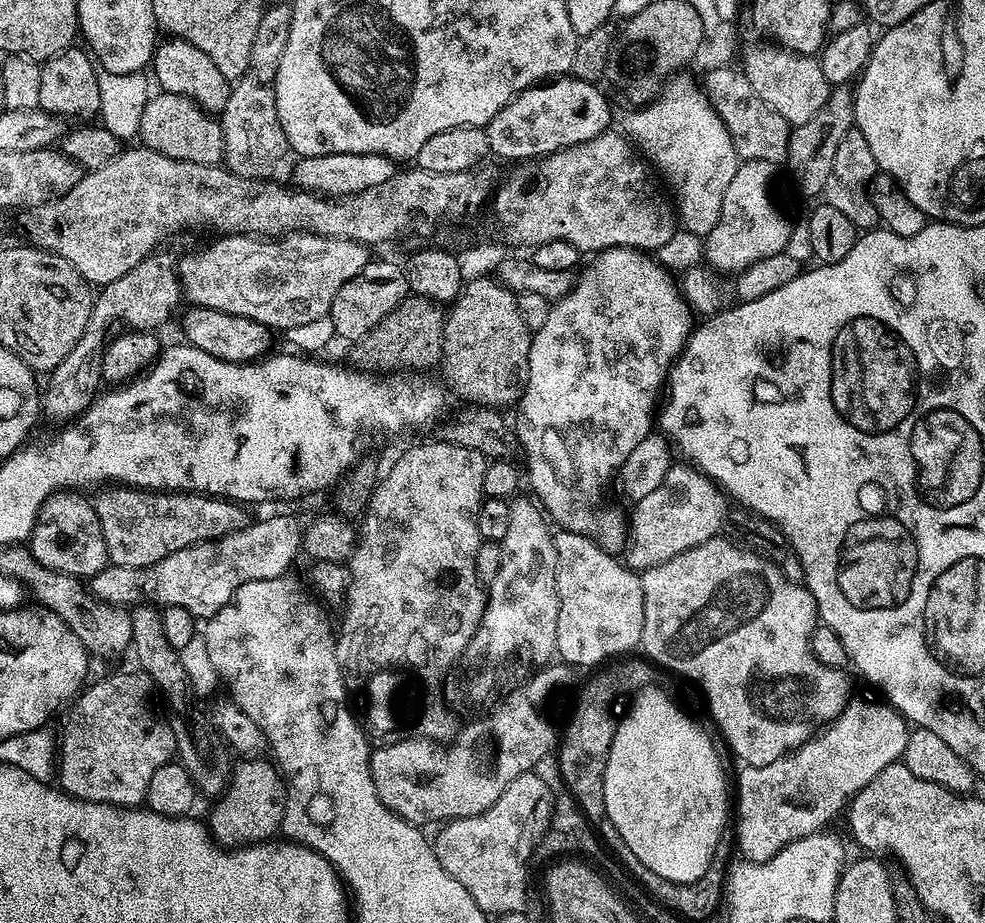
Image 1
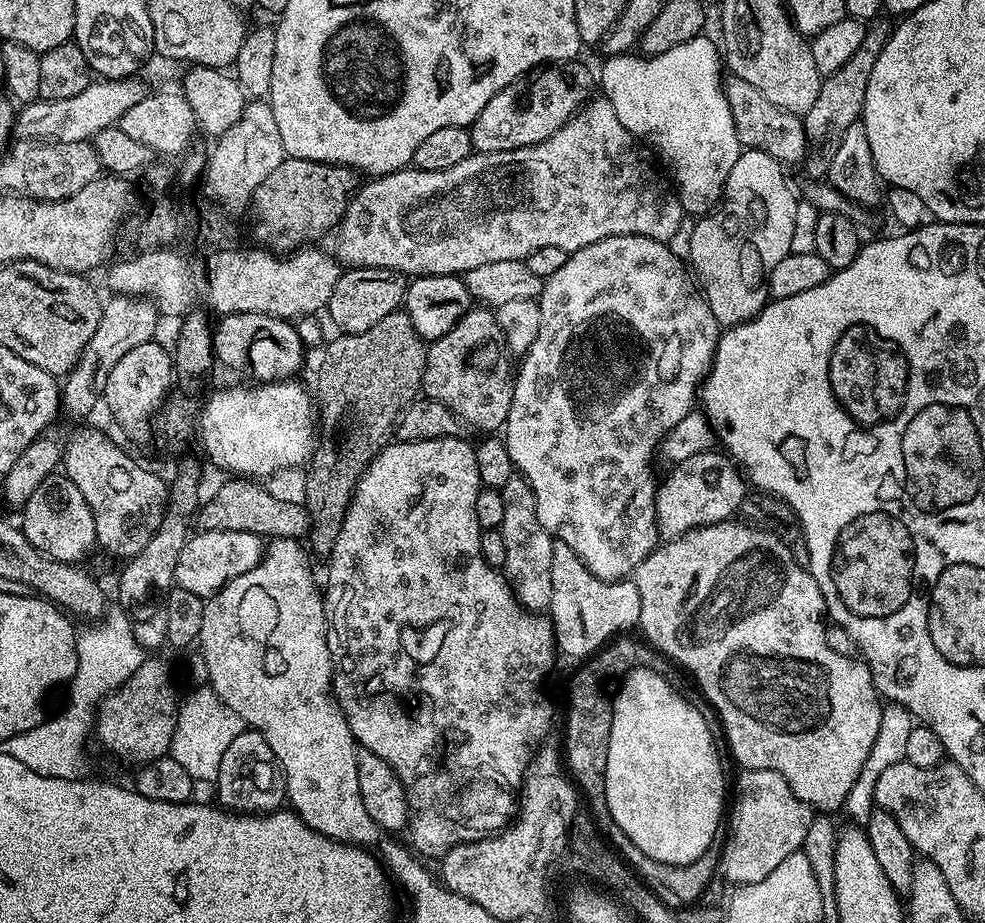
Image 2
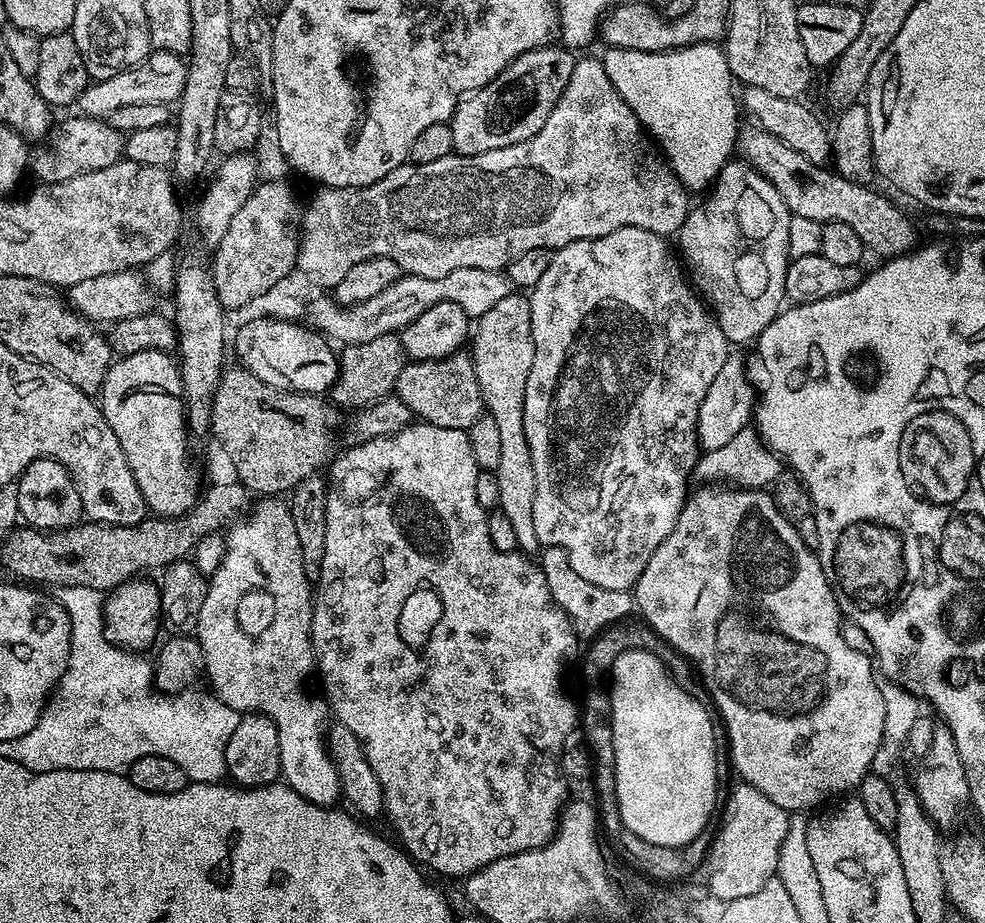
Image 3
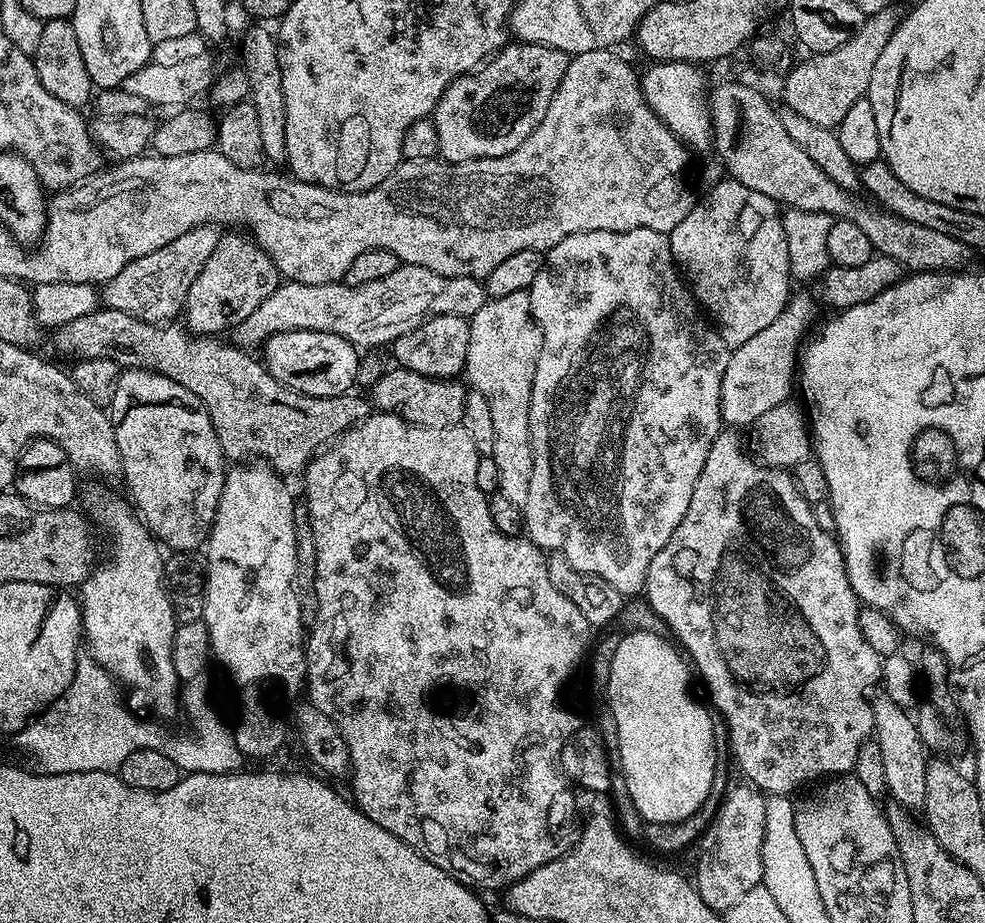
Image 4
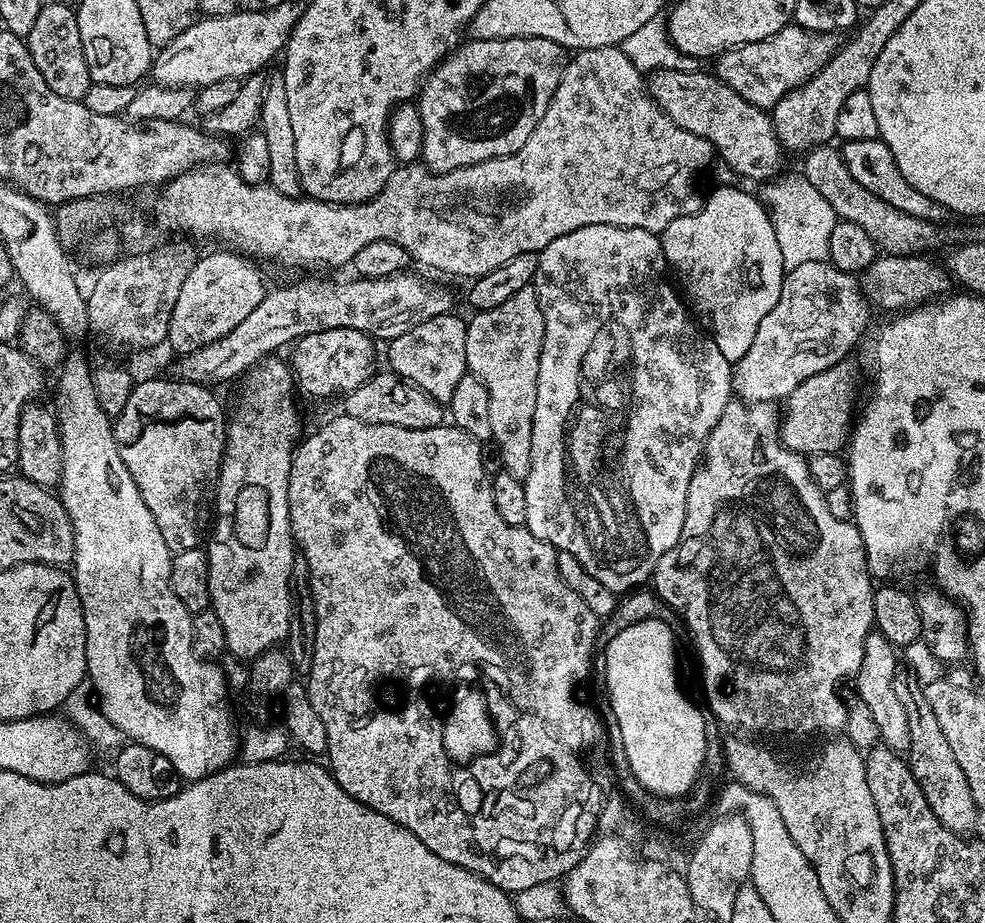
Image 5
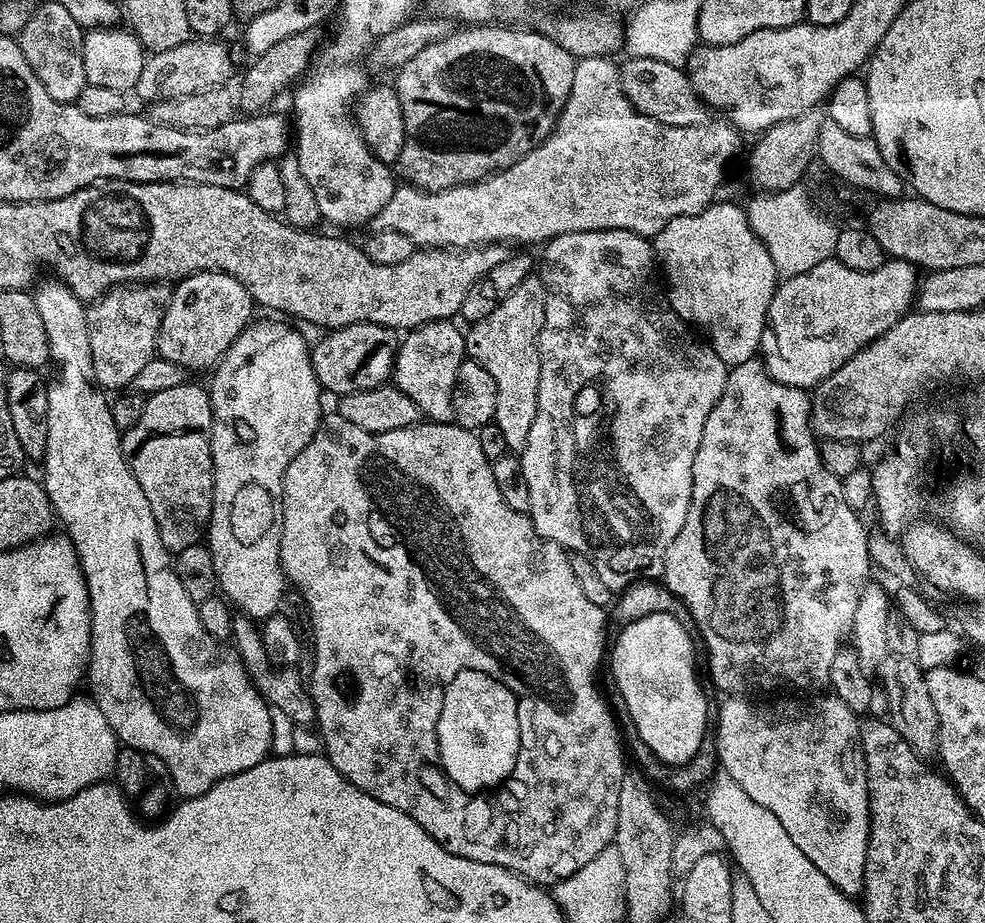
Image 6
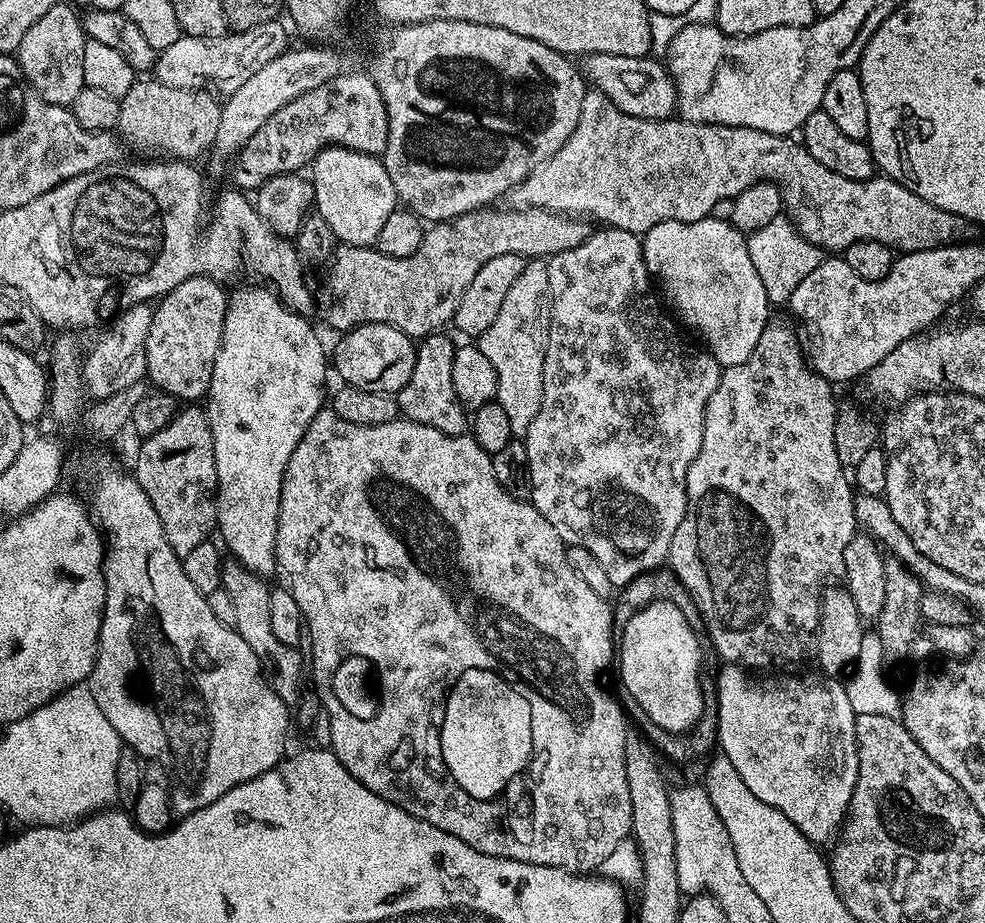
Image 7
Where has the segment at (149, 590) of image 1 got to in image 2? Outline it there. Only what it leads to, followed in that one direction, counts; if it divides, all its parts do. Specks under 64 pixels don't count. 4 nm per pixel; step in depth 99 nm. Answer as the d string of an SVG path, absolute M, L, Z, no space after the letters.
M200 530L189 535L182 554L178 554L175 583L190 594L211 598L225 588L230 581L254 570L265 558L265 537L238 530Z

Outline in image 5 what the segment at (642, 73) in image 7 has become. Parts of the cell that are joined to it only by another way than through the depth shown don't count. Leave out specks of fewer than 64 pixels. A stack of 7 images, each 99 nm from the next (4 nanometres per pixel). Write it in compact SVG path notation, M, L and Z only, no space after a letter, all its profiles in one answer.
M658 70L647 77L646 87L670 122L682 126L682 130L690 130L690 134L698 134L698 138L709 140L730 171L759 182L774 181L781 175L786 152L774 134L771 115L746 102L738 90L730 90L730 86L711 71Z

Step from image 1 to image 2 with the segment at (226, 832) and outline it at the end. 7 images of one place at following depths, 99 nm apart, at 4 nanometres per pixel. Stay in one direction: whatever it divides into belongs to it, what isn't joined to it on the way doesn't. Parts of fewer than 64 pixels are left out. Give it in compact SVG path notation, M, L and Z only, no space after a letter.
M252 729L236 738L219 767L219 778L215 781L218 787L219 805L227 811L238 814L267 814L283 807L287 799L284 772L262 734Z

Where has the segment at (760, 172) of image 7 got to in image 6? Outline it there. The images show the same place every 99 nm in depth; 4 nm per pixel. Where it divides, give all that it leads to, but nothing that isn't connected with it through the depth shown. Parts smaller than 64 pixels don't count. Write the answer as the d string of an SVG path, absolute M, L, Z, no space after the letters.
M586 56L576 61L574 82L570 85L570 94L566 98L564 109L556 118L556 127L537 148L527 152L521 160L514 162L508 168L491 172L489 176L484 176L482 179L469 184L459 184L453 188L438 190L437 192L424 192L420 188L411 186L397 186L390 202L386 202L386 206L382 206L382 210L371 220L370 224L373 229L398 230L398 234L406 234L406 238L410 238L410 242L424 248L447 248L449 250L479 248L485 244L503 244L505 246L537 244L540 246L551 240L553 236L561 236L571 232L597 232L598 230L626 230L639 236L655 238L662 230L662 226L666 226L666 222L670 222L679 216L698 214L713 203L715 196L712 195L715 194L716 187L723 182L724 171L727 170L728 163L740 152L741 133L731 123L712 123L705 122L694 126L666 126L646 114L642 114L630 102L630 98L626 98L626 94L622 90L617 61L607 56Z

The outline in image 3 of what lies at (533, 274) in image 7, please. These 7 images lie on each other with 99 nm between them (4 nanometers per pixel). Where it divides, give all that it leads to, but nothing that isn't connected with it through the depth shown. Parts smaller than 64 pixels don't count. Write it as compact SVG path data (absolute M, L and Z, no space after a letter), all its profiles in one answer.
M513 294L502 298L491 310L486 310L475 321L474 331L470 336L470 355L478 374L478 384L484 395L484 405L487 415L494 418L500 431L500 461L494 469L498 478L498 486L502 493L499 511L510 518L514 535L518 538L518 549L525 554L536 554L542 545L538 533L534 531L534 458L530 458L530 446L526 442L524 429L524 399L526 398L526 378L530 378L530 366L534 366L534 338L530 322L531 299L524 294Z

